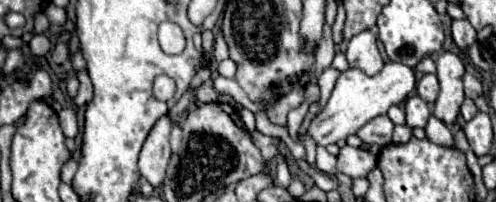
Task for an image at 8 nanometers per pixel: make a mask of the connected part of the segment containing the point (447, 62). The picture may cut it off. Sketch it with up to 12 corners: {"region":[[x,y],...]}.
{"region":[[436,57],[440,95],[432,115],[452,125],[460,115],[464,63]]}

